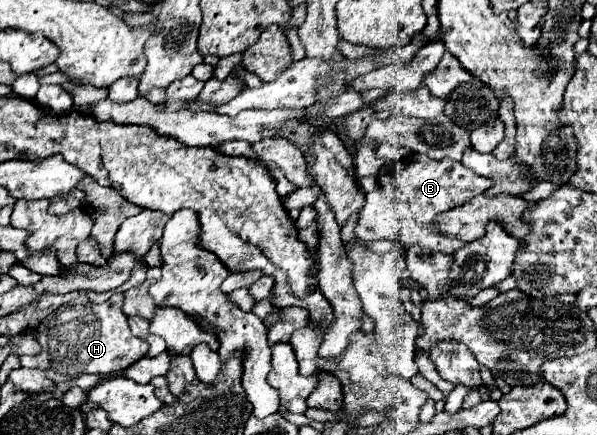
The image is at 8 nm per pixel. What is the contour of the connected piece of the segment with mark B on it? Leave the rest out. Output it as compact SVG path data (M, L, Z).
M410 154L404 160L392 164L388 168L390 176L387 176L387 168L382 170L377 178L377 185L380 186L366 193L366 202L359 212L359 221L354 230L356 239L363 243L380 239L392 241L393 233L397 231L395 240L402 246L420 244L428 250L454 254L462 246L462 240L442 236L436 230L434 218L440 212L458 206L458 202L462 204L474 196L484 194L492 185L491 179L480 176L464 166L462 168L460 162L454 162L450 158L430 160L426 158L426 154Z

